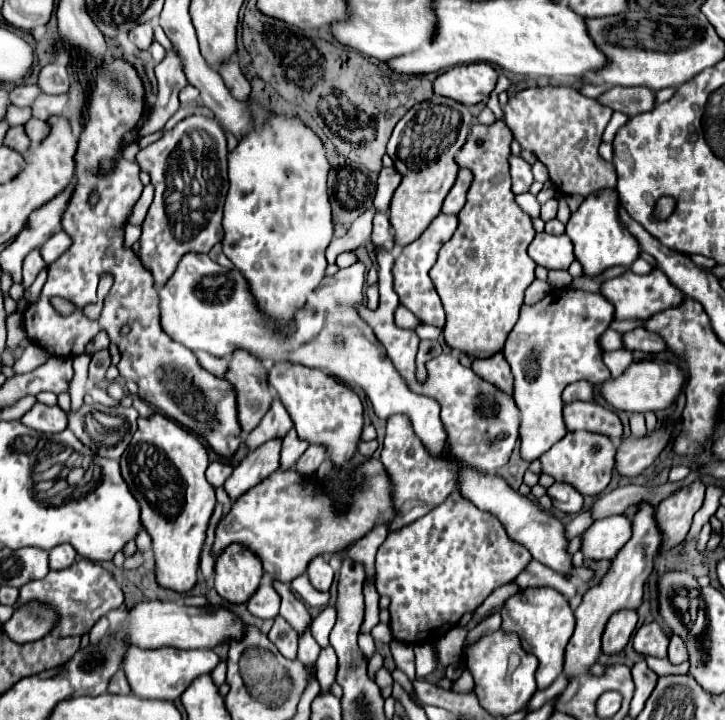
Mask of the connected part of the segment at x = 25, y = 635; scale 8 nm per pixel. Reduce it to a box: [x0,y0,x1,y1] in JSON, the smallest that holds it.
[3,607,53,643]

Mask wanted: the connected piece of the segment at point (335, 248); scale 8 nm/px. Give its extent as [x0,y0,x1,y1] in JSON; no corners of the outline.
[327,209,375,265]

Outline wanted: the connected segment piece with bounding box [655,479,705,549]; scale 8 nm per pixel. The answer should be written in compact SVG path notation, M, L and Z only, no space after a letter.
M695 479L689 485L679 487L669 497L665 497L657 505L657 523L665 535L663 549L681 543L691 527L693 513L703 505L705 483L703 479Z

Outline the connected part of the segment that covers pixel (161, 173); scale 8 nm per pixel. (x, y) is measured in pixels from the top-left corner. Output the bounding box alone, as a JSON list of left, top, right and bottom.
[137,115,229,287]

